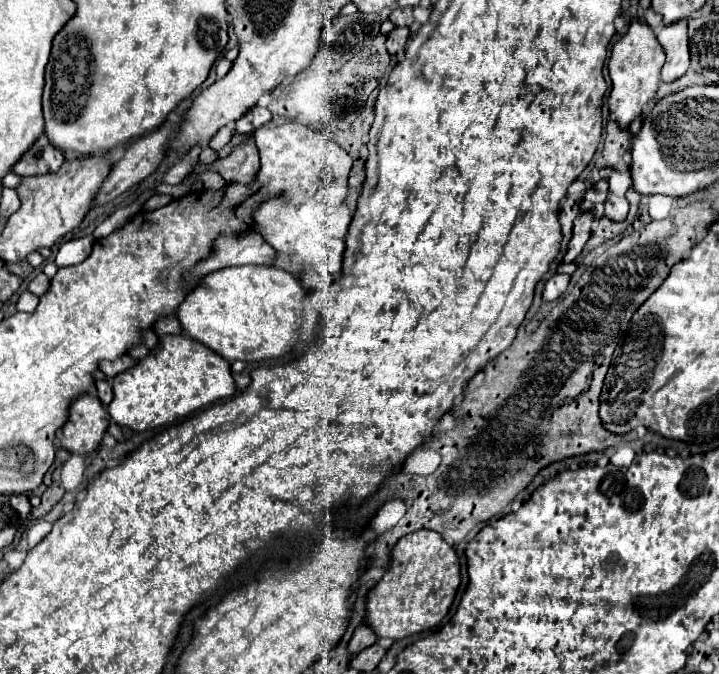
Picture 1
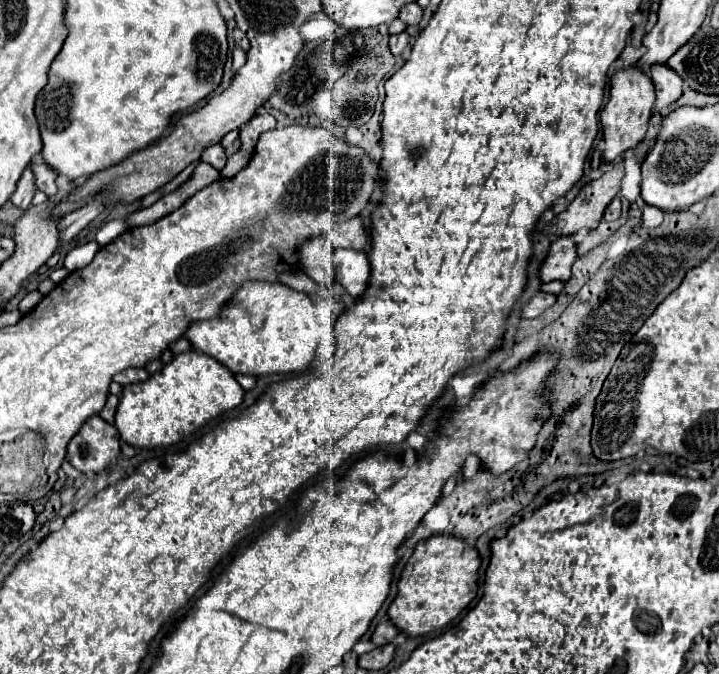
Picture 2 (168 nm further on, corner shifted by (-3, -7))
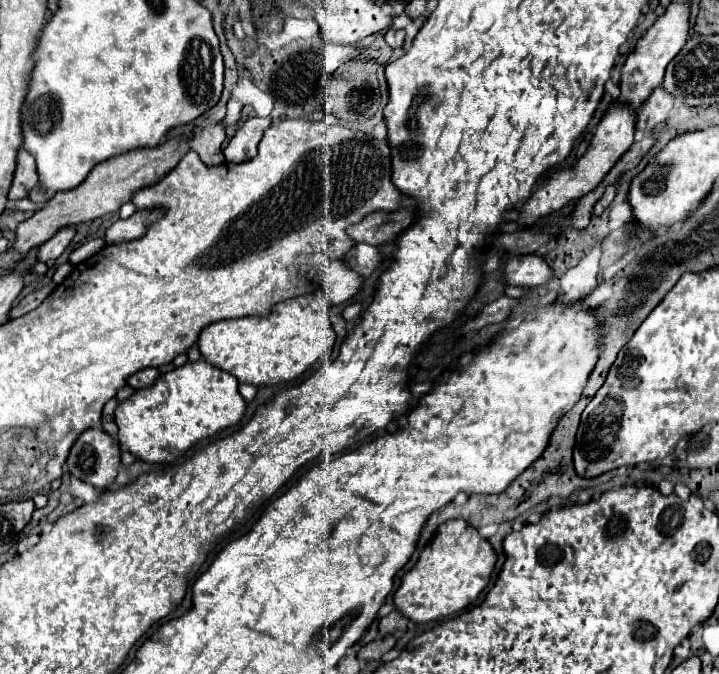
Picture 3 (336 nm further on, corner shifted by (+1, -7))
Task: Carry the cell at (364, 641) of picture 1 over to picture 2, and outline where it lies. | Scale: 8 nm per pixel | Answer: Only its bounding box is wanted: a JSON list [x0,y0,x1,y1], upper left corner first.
[371,621,399,647]

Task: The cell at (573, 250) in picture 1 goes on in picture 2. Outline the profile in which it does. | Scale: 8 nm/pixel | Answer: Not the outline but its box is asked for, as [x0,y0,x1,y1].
[539,237,577,281]

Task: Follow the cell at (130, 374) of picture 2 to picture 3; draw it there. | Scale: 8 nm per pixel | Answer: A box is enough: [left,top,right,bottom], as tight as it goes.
[127,369,159,389]

